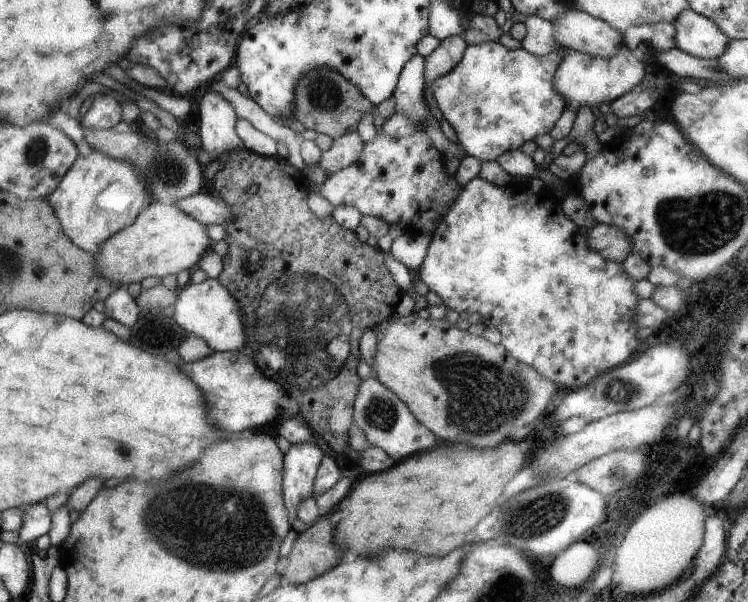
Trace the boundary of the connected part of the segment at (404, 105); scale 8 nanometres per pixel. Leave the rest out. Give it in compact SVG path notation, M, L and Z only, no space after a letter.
M414 54L404 66L399 78L398 89L393 94L396 98L396 112L402 112L418 122L423 129L424 121L430 114L430 100L426 93L426 70L424 57Z

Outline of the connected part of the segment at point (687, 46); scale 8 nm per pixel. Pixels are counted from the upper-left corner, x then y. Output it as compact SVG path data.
M686 8L686 10L682 10L682 12L678 14L678 18L676 18L672 24L674 30L676 30L676 34L674 34L674 44L676 44L676 48L682 50L682 52L686 52L700 59L716 59L718 56L724 54L726 44L729 42L728 36L707 17Z

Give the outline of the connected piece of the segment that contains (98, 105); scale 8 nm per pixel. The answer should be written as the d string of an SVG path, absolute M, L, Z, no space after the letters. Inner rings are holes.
M94 94L93 102L82 118L81 126L88 130L111 130L122 121L123 109L107 94Z

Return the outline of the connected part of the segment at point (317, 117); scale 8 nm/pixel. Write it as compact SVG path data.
M322 66L316 70L312 68L302 76L299 77L299 82L296 82L292 118L296 118L306 130L313 130L332 139L340 138L344 132L357 131L362 114L376 110L376 106L364 96L363 92L336 70L328 70L326 66Z

